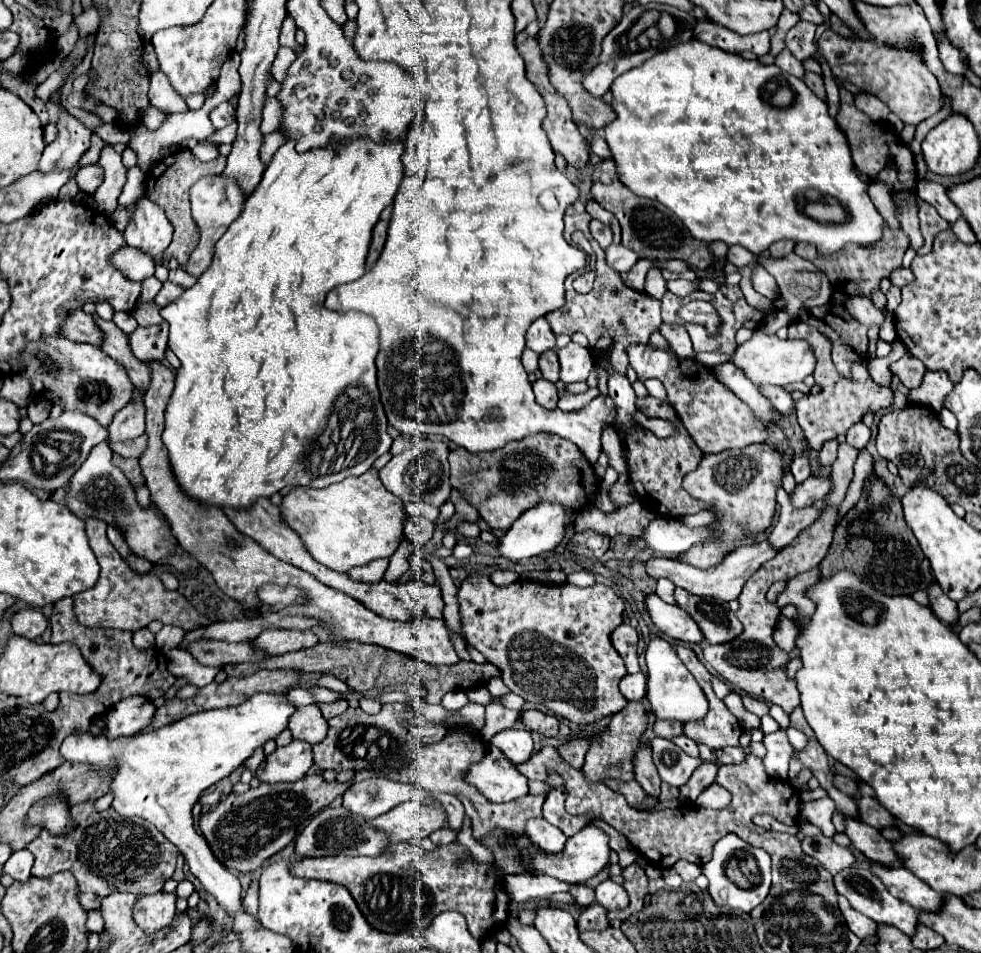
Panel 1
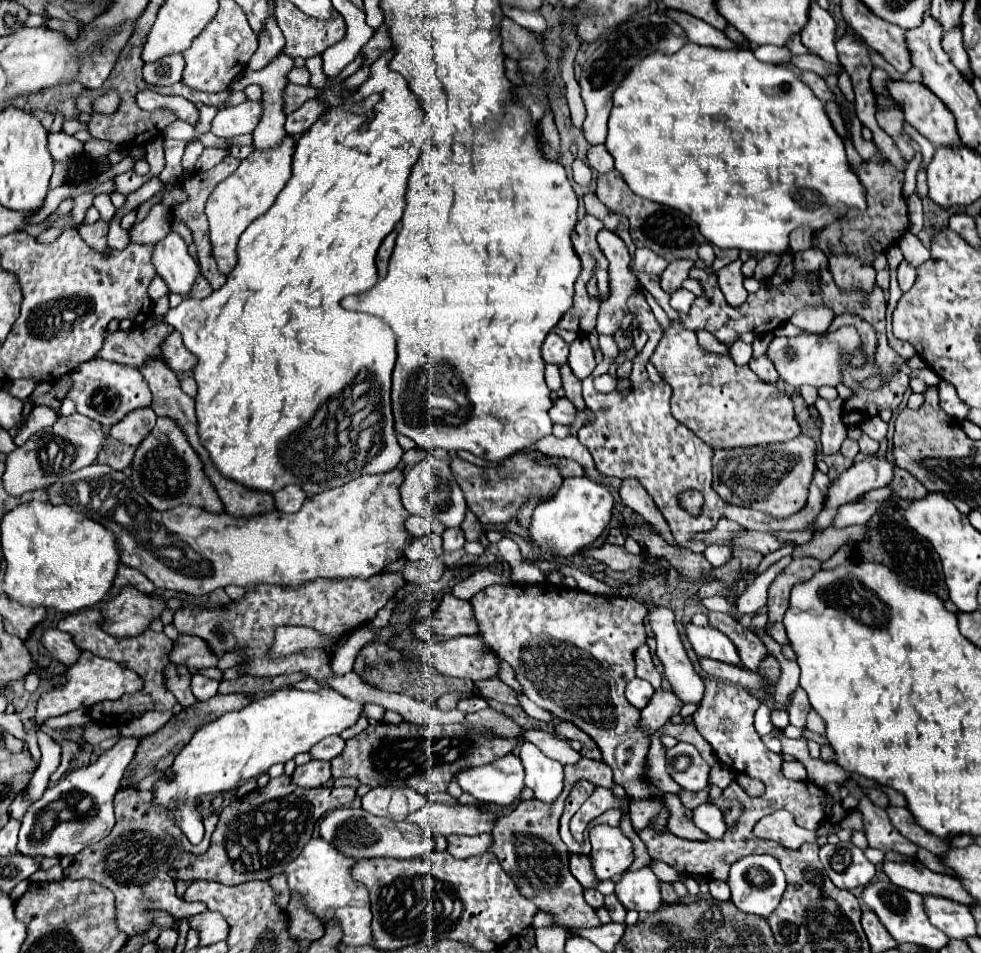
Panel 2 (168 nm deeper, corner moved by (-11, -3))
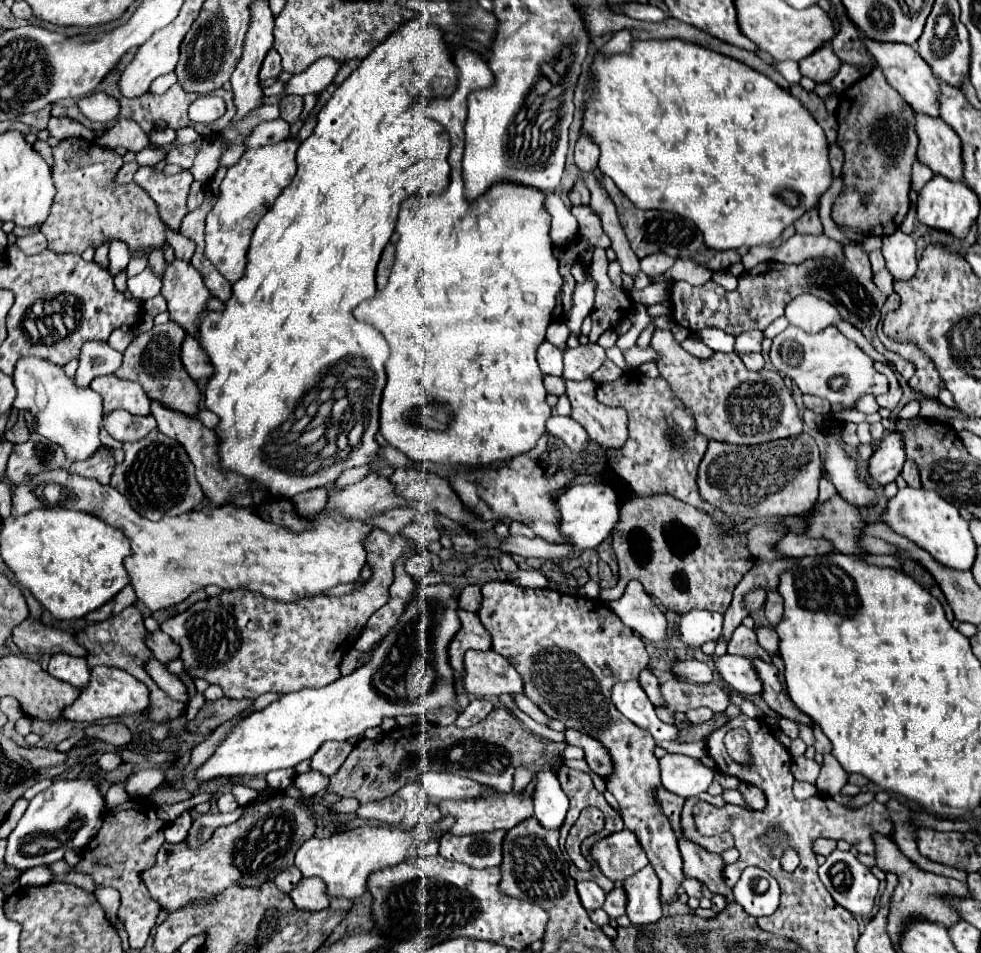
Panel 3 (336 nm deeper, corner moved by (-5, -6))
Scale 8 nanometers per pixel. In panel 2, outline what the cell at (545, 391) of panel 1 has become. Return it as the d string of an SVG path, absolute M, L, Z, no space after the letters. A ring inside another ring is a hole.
M558 398L554 402L554 406L550 408L550 420L552 424L564 424L564 426L570 426L576 418L576 408L574 404L570 404L568 398Z

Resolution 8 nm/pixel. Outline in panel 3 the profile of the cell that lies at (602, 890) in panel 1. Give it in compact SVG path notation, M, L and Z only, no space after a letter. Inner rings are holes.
M648 863L636 875L624 881L626 915L634 925L656 923L662 917L660 909L660 879Z

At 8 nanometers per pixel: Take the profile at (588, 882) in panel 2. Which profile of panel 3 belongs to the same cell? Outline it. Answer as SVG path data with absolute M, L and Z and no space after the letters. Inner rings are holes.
M578 881L578 895L586 909L598 909L604 903L604 891L594 881Z

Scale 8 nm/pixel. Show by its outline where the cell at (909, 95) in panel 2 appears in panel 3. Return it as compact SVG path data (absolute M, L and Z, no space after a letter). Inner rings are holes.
M914 111L914 121L916 121L916 135L920 139L918 145L918 161L928 165L934 173L940 173L948 179L962 179L962 157L960 157L960 139L954 133L952 127L948 127L940 117L930 117L924 113Z

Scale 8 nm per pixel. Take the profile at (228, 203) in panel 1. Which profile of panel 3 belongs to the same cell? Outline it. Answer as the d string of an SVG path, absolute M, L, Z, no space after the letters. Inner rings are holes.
M292 139L248 149L242 159L228 169L220 185L218 201L206 217L206 257L230 283L238 281L244 273L246 251L256 223L296 175L296 149L298 143Z

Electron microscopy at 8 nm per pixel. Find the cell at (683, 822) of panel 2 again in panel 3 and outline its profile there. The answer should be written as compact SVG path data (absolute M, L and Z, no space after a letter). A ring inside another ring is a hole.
M684 833L678 839L678 847L680 847L682 859L684 859L686 877L694 877L698 881L704 881L712 893L726 895L728 903L734 901L730 887L726 887L722 883L724 861L720 855L704 851L704 847L696 847L696 843L692 843L692 839L688 839Z

